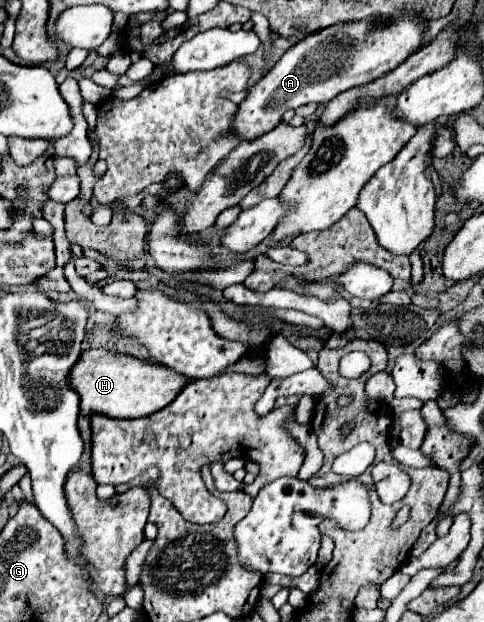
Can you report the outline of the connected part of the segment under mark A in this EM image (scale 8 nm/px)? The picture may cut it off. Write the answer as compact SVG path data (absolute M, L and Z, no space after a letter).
M398 18L398 22L390 26L376 22L346 22L306 36L284 52L278 64L250 88L248 96L238 104L230 130L238 140L256 140L268 130L274 130L286 110L296 110L310 102L326 104L344 90L364 86L384 76L420 48L422 26L422 18Z

